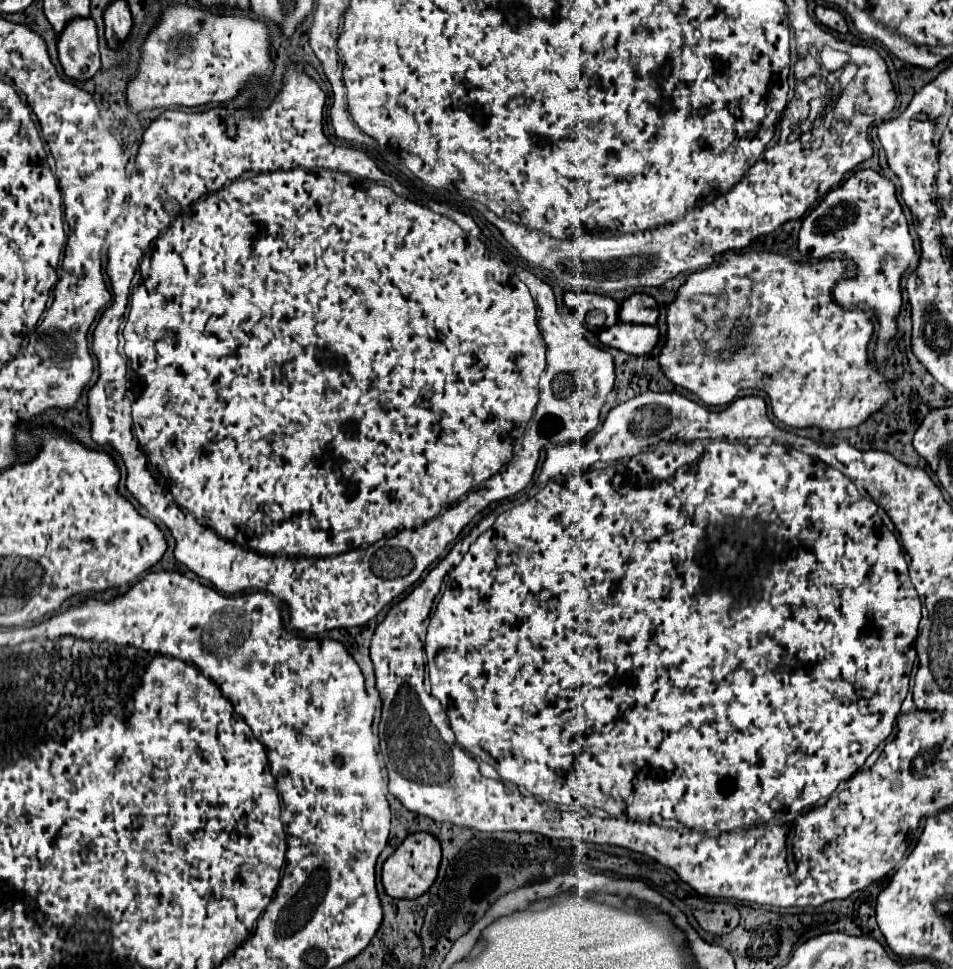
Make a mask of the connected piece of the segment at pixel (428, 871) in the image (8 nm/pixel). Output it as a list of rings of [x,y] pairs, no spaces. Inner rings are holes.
[[[426,832],[410,834],[388,860],[384,862],[382,868],[382,884],[388,896],[392,898],[418,898],[430,890],[438,876],[438,866],[440,866],[440,844],[434,836]]]

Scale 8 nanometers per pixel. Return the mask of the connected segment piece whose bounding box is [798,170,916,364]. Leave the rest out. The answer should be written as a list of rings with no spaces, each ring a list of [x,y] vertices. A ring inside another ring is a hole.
[[[858,170],[804,218],[798,232],[798,252],[804,258],[822,260],[828,256],[844,256],[856,264],[856,276],[840,280],[834,286],[834,298],[840,306],[868,306],[878,324],[878,340],[874,360],[886,364],[892,350],[892,340],[898,332],[898,314],[902,310],[900,280],[915,255],[914,242],[908,232],[906,216],[898,204],[894,182],[876,170]]]

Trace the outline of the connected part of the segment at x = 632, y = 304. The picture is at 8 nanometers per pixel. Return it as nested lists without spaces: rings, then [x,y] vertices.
[[[632,294],[624,300],[618,318],[628,324],[656,324],[658,320],[658,304],[648,294]]]

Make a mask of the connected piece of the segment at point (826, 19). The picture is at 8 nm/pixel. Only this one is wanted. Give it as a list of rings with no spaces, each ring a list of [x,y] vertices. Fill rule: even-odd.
[[[816,6],[814,14],[816,14],[816,18],[818,18],[824,26],[828,26],[828,28],[832,28],[832,30],[840,32],[840,34],[846,34],[846,32],[848,32],[846,18],[844,18],[838,10],[828,8],[828,6]]]

